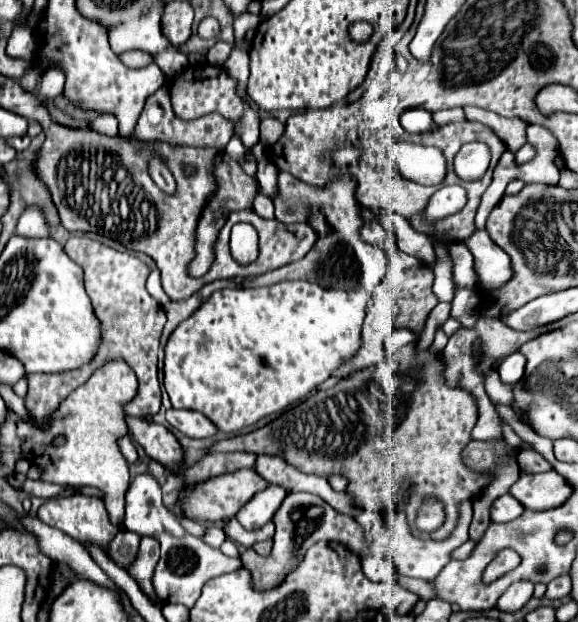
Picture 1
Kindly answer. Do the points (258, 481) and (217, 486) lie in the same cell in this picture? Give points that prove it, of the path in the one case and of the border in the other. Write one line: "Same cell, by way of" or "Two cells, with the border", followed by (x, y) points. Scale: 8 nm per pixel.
Same cell, by way of (238, 485)

